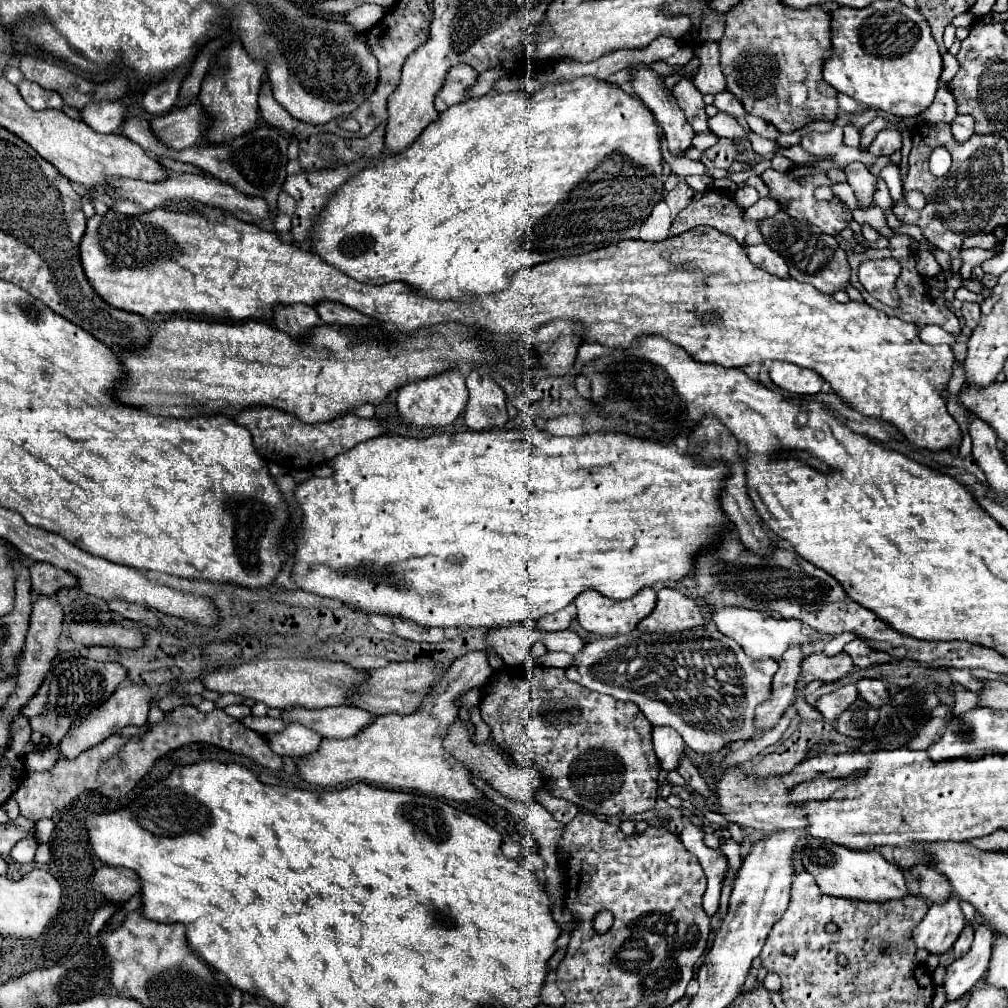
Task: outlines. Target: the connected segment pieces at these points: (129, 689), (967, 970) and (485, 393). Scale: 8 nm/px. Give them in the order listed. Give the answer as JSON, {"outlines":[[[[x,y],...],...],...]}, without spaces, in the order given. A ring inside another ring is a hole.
{"outlines":[[[[129,682],[121,684],[107,702],[103,702],[103,706],[99,706],[97,710],[93,710],[85,720],[81,720],[79,726],[71,728],[65,738],[59,742],[57,750],[61,754],[61,758],[65,760],[75,760],[81,752],[97,746],[99,742],[103,742],[105,738],[117,734],[121,728],[133,724],[133,726],[145,726],[147,724],[147,714],[149,714],[149,700],[151,700],[153,692],[145,686],[131,686]]],[[[979,926],[975,930],[975,940],[971,950],[955,960],[951,966],[945,970],[945,996],[947,1002],[955,1002],[963,998],[985,974],[987,962],[991,958],[991,946],[993,946],[993,932],[987,926]]],[[[473,370],[467,376],[467,390],[469,402],[463,418],[471,430],[491,430],[505,426],[509,420],[505,408],[505,392],[493,378]]]]}

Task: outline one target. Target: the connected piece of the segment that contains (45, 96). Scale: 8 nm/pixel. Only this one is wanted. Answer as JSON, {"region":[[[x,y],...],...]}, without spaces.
{"region":[[[23,80],[23,82],[17,84],[17,88],[19,88],[19,94],[23,96],[23,100],[35,110],[45,110],[45,108],[61,110],[61,106],[63,106],[63,100],[59,98],[59,94],[55,94],[51,90],[45,90],[35,82]]]}

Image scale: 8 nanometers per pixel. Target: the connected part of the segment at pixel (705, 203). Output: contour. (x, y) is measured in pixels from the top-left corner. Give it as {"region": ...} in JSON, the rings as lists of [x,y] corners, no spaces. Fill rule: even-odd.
{"region":[[[705,191],[699,200],[695,200],[677,216],[671,226],[671,234],[679,236],[697,226],[711,226],[723,234],[731,234],[743,246],[763,242],[757,222],[745,222],[743,210],[727,193]]]}

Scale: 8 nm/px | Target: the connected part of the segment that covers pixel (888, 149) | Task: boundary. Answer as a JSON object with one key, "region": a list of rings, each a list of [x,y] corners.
{"region":[[[887,126],[877,132],[877,138],[869,146],[869,152],[875,156],[891,156],[897,150],[901,150],[901,134],[895,130],[895,126]]]}

